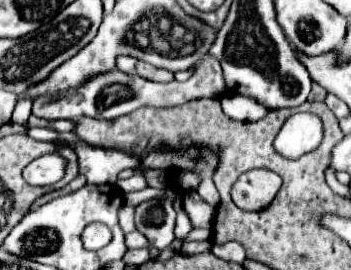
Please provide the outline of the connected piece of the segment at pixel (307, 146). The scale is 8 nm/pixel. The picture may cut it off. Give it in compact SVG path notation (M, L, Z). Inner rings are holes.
M311 113L291 115L281 127L273 145L287 159L297 159L315 149L323 139L321 119Z

